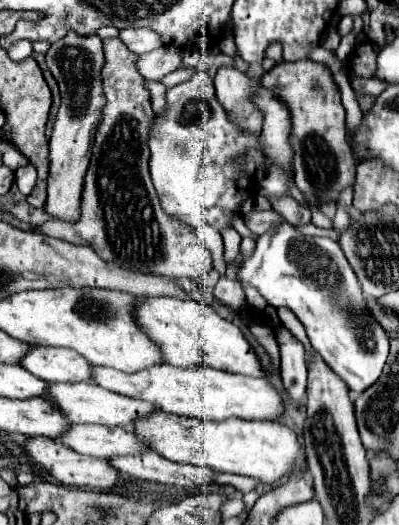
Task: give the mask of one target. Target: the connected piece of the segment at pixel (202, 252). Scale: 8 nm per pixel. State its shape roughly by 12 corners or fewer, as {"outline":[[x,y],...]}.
{"outline":[[104,40],[80,218],[38,232],[122,268],[202,278],[210,250],[148,174],[138,54]]}

